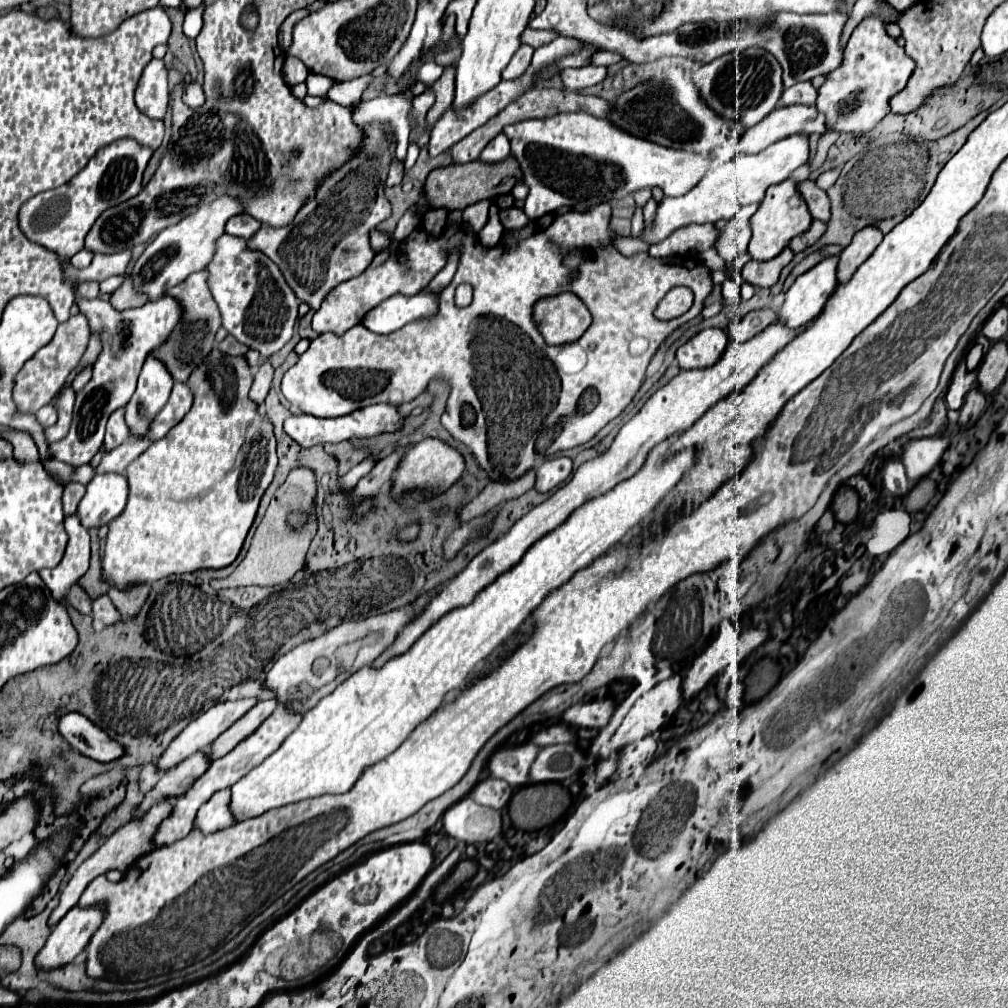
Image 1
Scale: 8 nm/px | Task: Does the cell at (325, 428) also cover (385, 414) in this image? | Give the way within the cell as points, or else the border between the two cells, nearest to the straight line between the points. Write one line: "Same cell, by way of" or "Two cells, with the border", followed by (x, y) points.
Same cell, by way of (354, 427)

